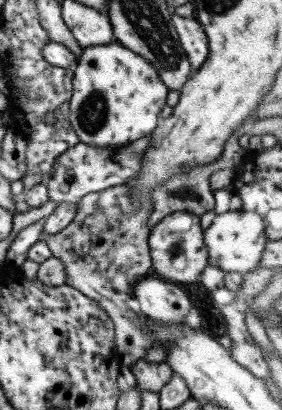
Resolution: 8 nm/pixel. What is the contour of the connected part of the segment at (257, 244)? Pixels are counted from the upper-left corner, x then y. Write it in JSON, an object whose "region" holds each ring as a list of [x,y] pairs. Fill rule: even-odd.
{"region":[[[229,210],[215,214],[211,225],[203,231],[202,241],[207,249],[207,261],[221,271],[237,271],[245,273],[258,267],[264,250],[263,215],[259,211]]]}

